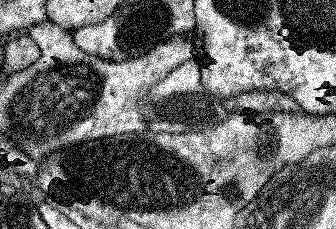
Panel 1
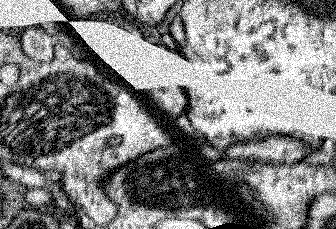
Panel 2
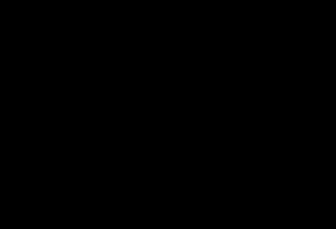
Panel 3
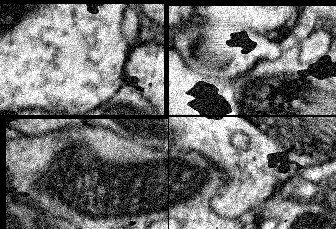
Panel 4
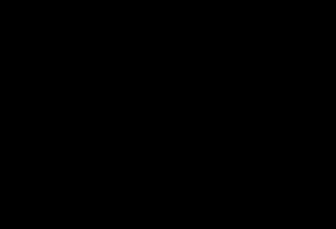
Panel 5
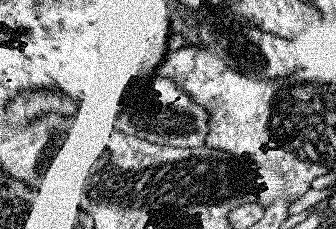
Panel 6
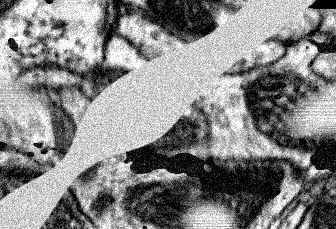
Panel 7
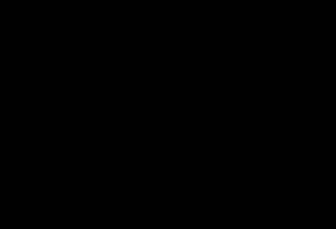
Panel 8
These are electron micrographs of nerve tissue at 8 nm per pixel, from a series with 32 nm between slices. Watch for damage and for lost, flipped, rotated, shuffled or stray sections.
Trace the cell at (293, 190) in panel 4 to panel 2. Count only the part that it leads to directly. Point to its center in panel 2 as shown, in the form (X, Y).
(37, 199)

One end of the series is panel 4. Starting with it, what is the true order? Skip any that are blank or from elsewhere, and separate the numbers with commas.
4, 2, 6, 7, 1

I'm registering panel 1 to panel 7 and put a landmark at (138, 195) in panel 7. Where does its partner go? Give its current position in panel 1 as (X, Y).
(196, 184)

